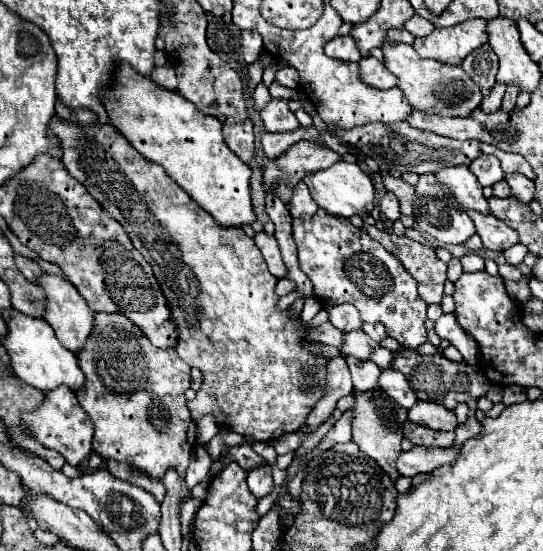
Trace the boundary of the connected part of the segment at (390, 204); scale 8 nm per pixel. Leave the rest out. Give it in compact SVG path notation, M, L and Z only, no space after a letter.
M385 193L385 197L379 203L379 209L381 209L381 215L385 215L389 221L397 221L401 215L399 213L399 201L395 199L393 193Z

